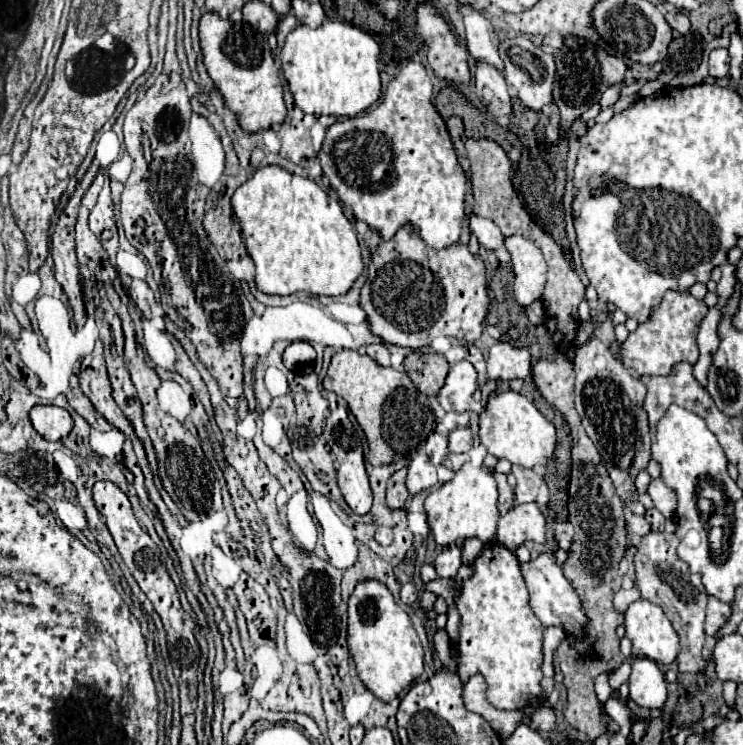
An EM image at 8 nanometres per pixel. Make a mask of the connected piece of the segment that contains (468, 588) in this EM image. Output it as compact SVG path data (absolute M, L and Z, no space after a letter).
M498 541L484 545L482 553L472 563L474 575L462 583L456 593L456 609L460 613L460 641L458 641L458 675L466 683L474 673L484 675L488 685L488 701L496 709L522 709L528 703L540 701L542 679L542 625L528 605L528 589L520 573L520 563L510 549L504 549Z

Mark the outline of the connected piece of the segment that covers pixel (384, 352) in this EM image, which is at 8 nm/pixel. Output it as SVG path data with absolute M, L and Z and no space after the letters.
M384 343L368 345L368 347L366 347L366 353L368 353L368 355L370 355L378 365L384 365L384 367L390 365L390 353L388 353L388 349L386 349Z

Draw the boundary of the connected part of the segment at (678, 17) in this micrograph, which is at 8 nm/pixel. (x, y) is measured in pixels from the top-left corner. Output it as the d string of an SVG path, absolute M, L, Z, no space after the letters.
M666 13L666 21L670 23L670 27L672 29L676 29L678 33L682 33L682 35L686 35L686 33L690 33L690 19L684 15L684 13Z

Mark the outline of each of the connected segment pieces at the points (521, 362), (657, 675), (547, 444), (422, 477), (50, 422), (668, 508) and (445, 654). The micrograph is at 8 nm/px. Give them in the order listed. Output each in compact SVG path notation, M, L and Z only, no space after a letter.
M496 343L490 347L488 359L488 377L490 379L524 379L530 375L530 353L526 349L516 349L508 343Z
M638 657L630 673L630 699L646 709L662 709L666 701L666 681L652 659Z
M506 391L492 395L478 417L478 437L486 451L498 459L508 459L510 463L522 467L546 465L556 447L554 425L518 391Z
M416 453L408 465L406 487L408 487L410 495L416 495L428 487L434 487L436 483L438 483L438 467L432 465L428 455Z
M36 405L30 411L30 421L34 429L48 441L60 441L68 437L72 429L72 417L66 409L54 405Z
M652 479L650 487L648 487L648 493L654 501L654 507L664 515L664 517L672 517L674 515L674 509L676 509L676 493L666 487L662 483L662 479Z
M442 629L442 631L438 631L438 633L434 635L434 647L436 647L436 653L438 653L440 661L442 661L450 671L454 671L454 669L456 669L456 665L454 665L454 659L450 657L448 635L446 635L446 631L444 631L444 629Z

